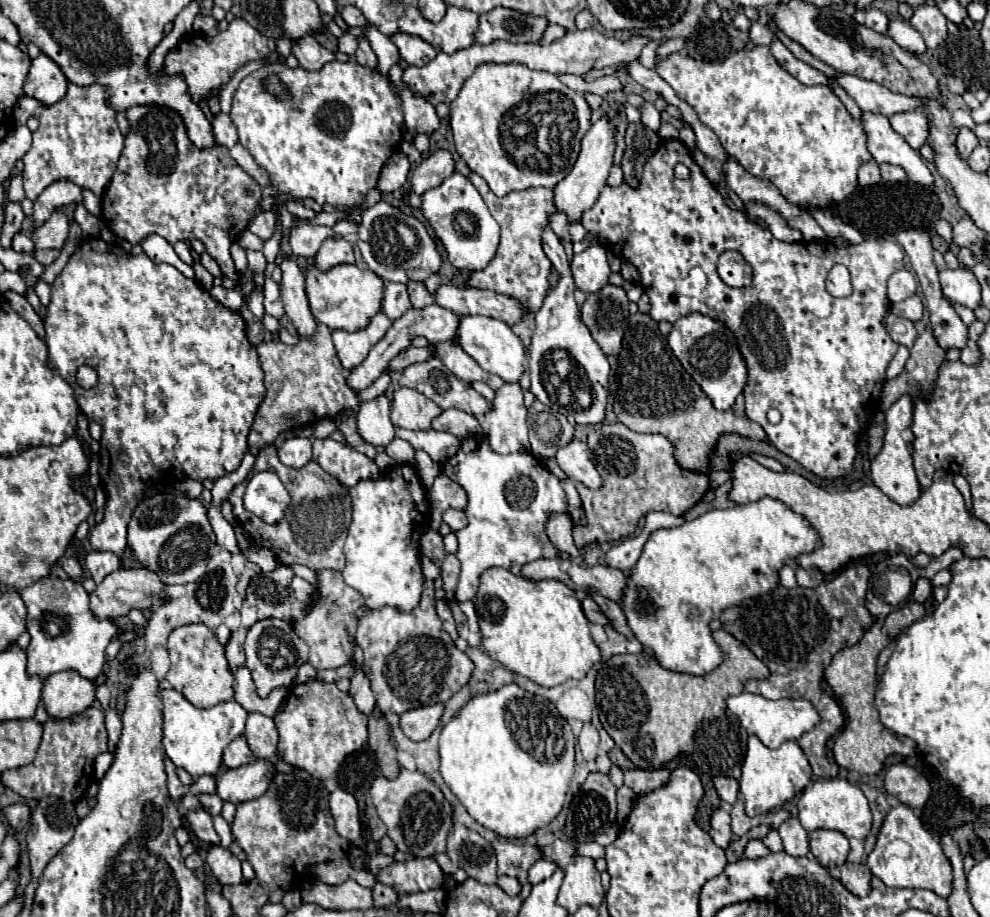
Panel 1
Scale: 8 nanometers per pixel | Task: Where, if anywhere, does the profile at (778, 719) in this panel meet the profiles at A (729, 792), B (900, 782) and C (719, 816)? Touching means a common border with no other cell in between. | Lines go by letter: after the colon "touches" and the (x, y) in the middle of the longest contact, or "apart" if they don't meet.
A: apart
B: apart
C: apart

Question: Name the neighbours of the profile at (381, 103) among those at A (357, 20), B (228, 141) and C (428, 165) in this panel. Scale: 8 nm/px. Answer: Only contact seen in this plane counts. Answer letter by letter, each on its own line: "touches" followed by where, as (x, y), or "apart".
A: apart
B: touches (235, 126)
C: apart

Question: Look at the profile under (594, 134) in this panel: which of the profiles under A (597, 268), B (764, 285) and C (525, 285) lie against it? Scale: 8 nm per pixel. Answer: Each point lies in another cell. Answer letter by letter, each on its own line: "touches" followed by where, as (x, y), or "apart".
A: apart
B: touches (593, 203)
C: touches (553, 201)

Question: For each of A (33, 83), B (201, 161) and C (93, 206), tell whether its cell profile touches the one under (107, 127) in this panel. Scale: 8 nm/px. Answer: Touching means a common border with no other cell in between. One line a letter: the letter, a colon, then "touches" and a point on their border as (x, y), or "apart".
A: touches (62, 96)
B: touches (115, 167)
C: touches (92, 192)

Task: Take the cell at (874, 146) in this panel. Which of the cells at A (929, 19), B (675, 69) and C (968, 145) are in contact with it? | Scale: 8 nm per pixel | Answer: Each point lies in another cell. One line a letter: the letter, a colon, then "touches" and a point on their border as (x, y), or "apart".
A: apart
B: touches (866, 139)
C: apart

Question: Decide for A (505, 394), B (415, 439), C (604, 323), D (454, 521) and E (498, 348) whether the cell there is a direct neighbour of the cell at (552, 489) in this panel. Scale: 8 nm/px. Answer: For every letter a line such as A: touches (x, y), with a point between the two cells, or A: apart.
A: touches (502, 453)
B: touches (454, 454)
C: apart
D: touches (466, 521)
E: apart

